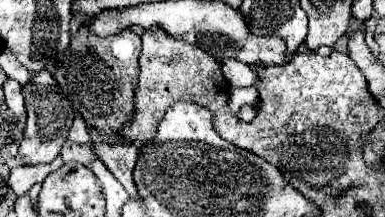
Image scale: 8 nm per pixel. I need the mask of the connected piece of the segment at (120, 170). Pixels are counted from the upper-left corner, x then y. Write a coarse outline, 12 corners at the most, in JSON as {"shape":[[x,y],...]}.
{"shape":[[134,144],[93,145],[95,155],[137,199]]}

